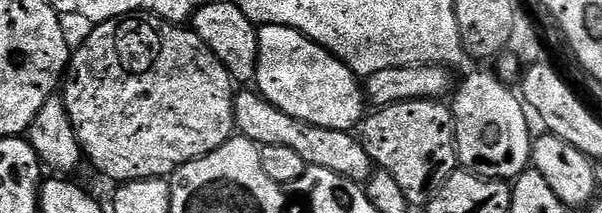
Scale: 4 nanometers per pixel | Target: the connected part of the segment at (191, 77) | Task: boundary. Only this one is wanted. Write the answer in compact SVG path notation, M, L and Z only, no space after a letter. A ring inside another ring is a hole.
M158 17L108 19L106 23L92 26L91 36L74 48L61 98L65 109L69 109L86 162L115 179L116 184L174 176L189 161L213 153L213 149L232 138L237 91L231 74L199 34L185 28ZM181 133L197 133L197 141L205 145L197 145L197 151L167 151L167 145L173 145L171 141Z

